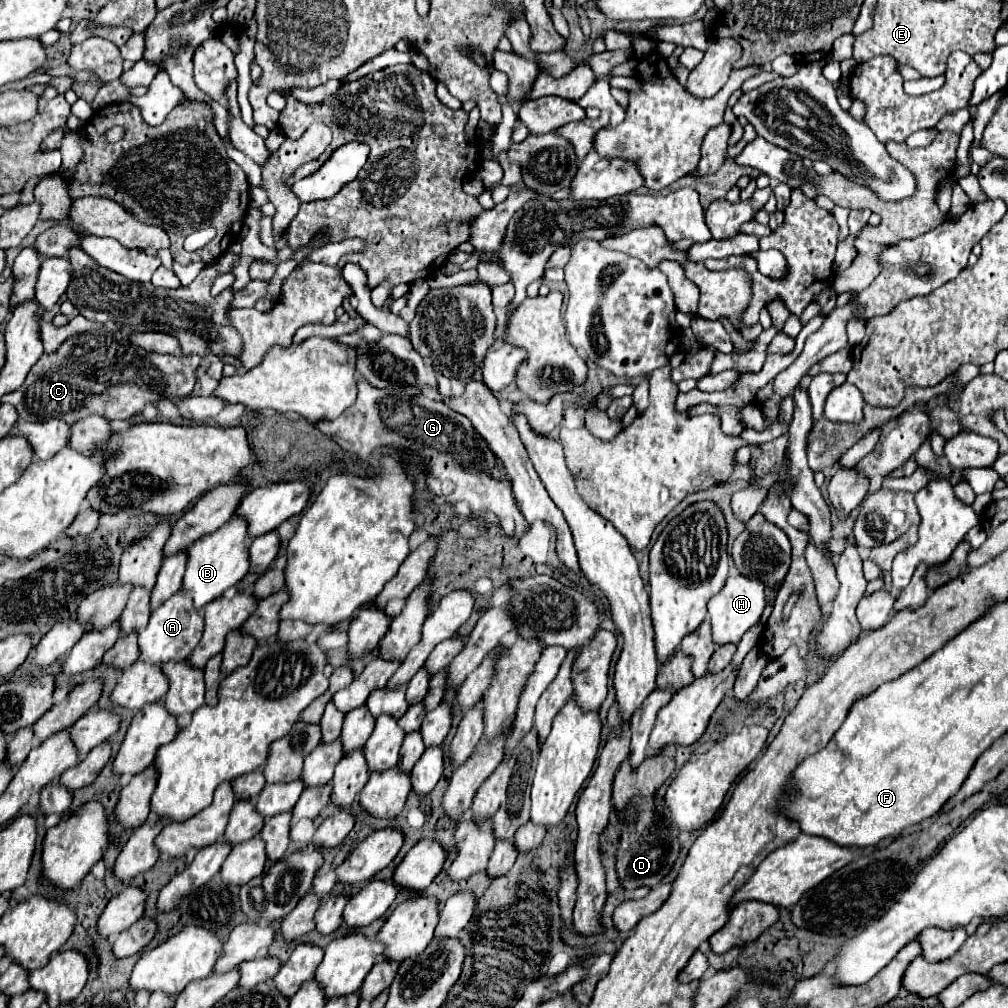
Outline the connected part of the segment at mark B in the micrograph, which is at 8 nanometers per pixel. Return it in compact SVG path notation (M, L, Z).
M230 518L222 528L212 534L202 536L188 548L188 562L182 580L182 590L192 596L194 606L200 610L212 600L220 598L228 588L236 586L248 572L248 542L246 542L246 522L240 518Z

